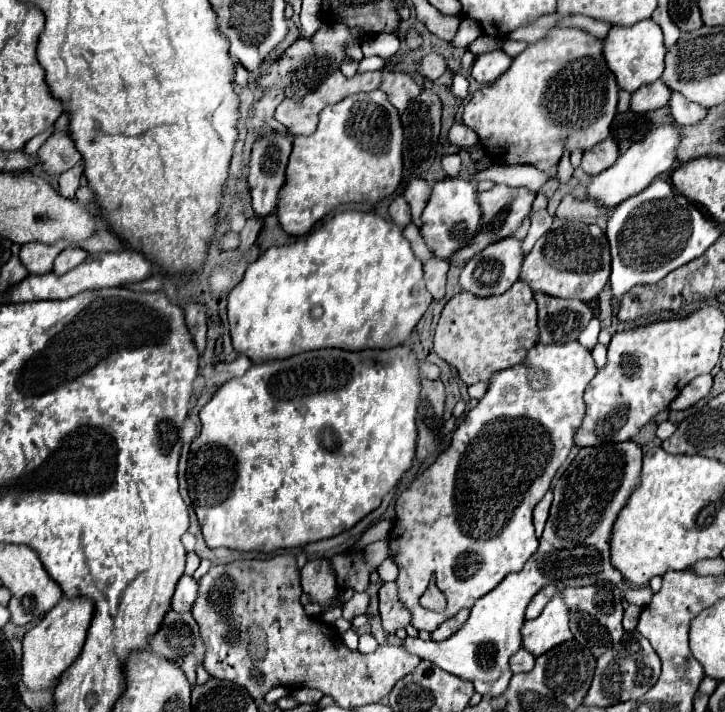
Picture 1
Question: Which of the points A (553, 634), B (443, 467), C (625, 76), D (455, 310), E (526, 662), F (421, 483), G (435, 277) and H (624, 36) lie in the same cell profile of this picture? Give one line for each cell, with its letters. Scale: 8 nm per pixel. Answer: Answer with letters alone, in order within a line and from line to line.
A
B F
C H
D
E
G

